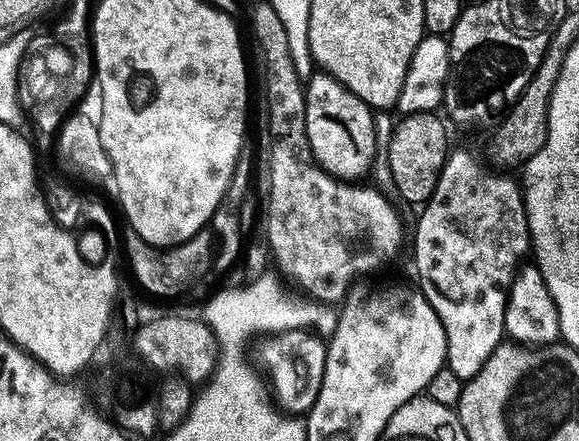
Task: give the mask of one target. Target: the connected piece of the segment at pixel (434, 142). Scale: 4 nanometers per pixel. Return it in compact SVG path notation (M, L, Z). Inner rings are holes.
M437 111L417 112L411 116L403 115L394 125L390 143L386 146L389 154L388 164L392 166L393 191L398 192L399 201L407 200L410 204L425 205L440 182L442 167L452 151L450 136L446 133L447 121Z

